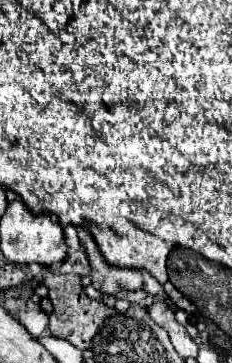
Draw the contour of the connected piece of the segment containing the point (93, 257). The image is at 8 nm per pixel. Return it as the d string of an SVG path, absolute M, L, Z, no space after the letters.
M77 226L77 234L79 240L89 256L91 262L91 282L97 290L107 292L107 294L117 294L119 288L125 288L127 292L135 292L141 290L143 280L141 280L141 270L137 268L117 268L105 262L105 258L101 256L93 236L89 230Z

